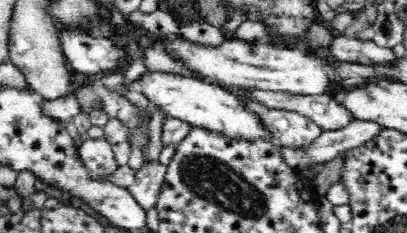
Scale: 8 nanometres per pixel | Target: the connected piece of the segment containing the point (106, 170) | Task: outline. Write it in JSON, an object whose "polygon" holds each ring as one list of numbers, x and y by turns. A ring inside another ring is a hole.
{"polygon":[[89,137,84,138,80,145,82,160,90,169,90,174,98,180,113,180,120,166,113,157,112,145,105,140]]}

